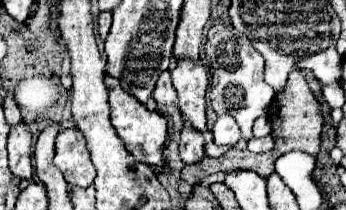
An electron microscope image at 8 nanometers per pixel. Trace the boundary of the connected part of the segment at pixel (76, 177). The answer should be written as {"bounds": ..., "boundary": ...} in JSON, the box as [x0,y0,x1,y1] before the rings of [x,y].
{"bounds":[54,128,96,186],"boundary":[[[78,128],[60,130],[56,136],[54,166],[64,174],[70,186],[90,186],[96,178],[96,170],[86,150],[84,134]]]}

